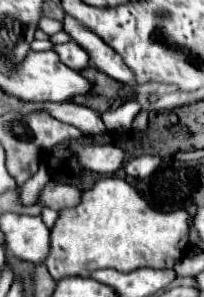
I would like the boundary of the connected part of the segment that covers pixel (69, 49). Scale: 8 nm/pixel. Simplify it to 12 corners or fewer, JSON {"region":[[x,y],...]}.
{"region":[[76,43],[56,45],[54,51],[70,69],[82,71],[90,57]]}

